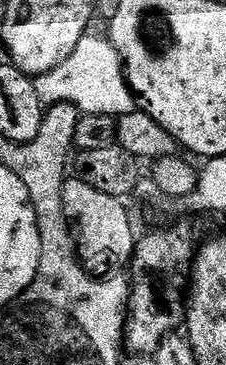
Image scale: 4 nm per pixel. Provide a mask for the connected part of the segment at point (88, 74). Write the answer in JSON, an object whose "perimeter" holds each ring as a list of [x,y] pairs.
{"perimeter":[[[83,36],[73,53],[55,69],[34,78],[35,90],[41,103],[50,107],[60,105],[64,101],[76,105],[80,114],[92,113],[116,119],[136,112],[137,98],[131,92],[131,86],[127,84],[119,52],[113,48],[106,36],[91,36]]]}

